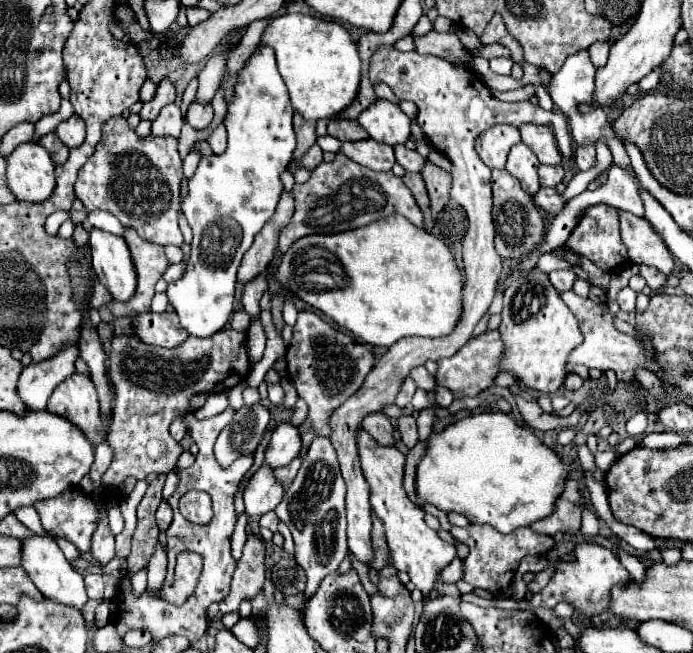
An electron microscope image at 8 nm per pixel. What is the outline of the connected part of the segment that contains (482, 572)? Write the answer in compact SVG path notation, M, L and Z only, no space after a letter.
M468 524L468 526L450 528L452 536L456 540L460 540L462 544L466 544L470 548L468 556L464 558L464 574L462 580L476 586L476 588L484 588L488 592L500 592L510 584L510 572L516 572L520 560L526 554L536 554L536 552L546 552L554 546L554 540L550 536L542 536L542 534L534 534L530 528L518 528L516 532L510 534L498 534L496 528L492 528L490 524L480 526L480 524Z

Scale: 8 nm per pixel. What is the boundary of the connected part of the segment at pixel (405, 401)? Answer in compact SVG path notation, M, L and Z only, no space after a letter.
M406 378L406 380L404 380L404 384L400 386L398 396L396 396L396 406L400 406L400 408L408 406L408 404L410 404L410 400L412 400L412 396L414 396L414 390L416 390L414 380L412 380L412 378Z

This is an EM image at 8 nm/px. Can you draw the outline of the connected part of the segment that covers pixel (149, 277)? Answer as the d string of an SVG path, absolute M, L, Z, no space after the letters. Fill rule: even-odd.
M124 228L124 240L130 248L132 262L134 262L136 276L138 276L136 294L124 306L118 306L118 302L102 306L99 313L101 319L106 322L112 320L114 316L120 318L120 316L136 314L136 312L150 312L154 284L158 282L158 278L164 274L164 270L168 266L166 256L164 256L164 248L140 238L134 228Z

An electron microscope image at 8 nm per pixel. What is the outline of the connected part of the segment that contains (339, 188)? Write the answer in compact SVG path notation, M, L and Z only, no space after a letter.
M338 152L332 162L318 164L312 170L308 182L294 184L292 194L296 198L296 212L288 228L280 232L280 252L286 252L294 240L306 234L332 234L352 230L386 218L394 212L412 220L412 224L422 226L422 212L416 206L412 192L406 188L402 178L394 176L392 172L372 172L370 168L348 160L342 152Z

